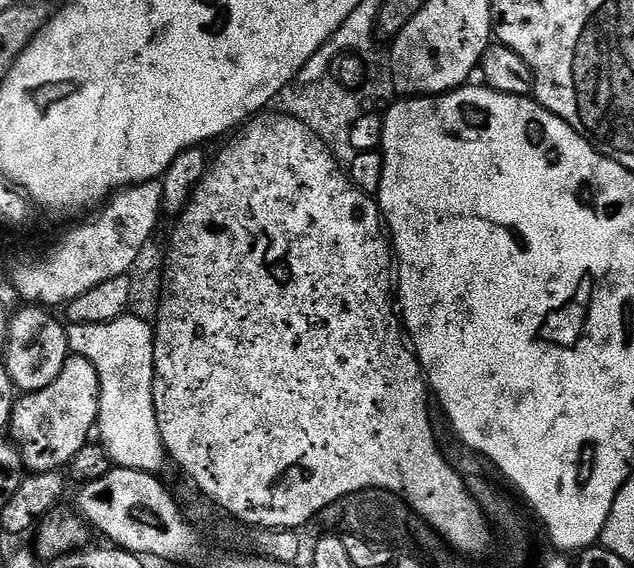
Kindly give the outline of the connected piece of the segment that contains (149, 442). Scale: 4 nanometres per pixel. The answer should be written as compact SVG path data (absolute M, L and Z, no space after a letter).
M125 314L104 324L73 324L68 328L68 346L94 370L100 379L100 418L98 440L108 452L111 463L121 468L155 474L162 473L166 453L158 418L156 417L156 334L151 323L132 314Z

